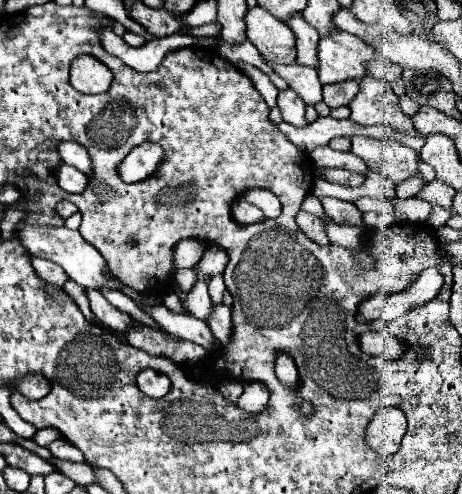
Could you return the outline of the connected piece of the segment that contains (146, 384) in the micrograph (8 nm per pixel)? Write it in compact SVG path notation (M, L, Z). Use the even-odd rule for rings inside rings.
M151 368L143 370L139 376L137 376L137 384L139 384L139 390L147 396L153 396L153 398L163 398L169 388L171 388L171 380L161 374L161 372L155 372Z

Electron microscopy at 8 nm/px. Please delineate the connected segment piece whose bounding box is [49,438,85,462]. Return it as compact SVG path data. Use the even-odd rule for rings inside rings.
M59 438L59 440L55 440L51 446L49 446L49 450L57 456L57 458L61 458L61 460L71 460L71 462L85 462L85 458L81 456L81 452L77 450L77 448L73 448L67 440L63 440L63 438Z

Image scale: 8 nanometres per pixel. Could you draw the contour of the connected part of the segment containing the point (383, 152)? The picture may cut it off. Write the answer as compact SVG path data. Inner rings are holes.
M353 136L351 152L365 160L367 168L373 168L393 180L403 182L417 172L417 152L403 146L397 140L379 140L371 136Z

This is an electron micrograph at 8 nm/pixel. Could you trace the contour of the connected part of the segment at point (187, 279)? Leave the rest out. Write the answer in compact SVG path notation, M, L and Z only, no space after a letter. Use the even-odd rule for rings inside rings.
M177 270L175 282L181 286L181 290L189 290L195 282L195 270Z

